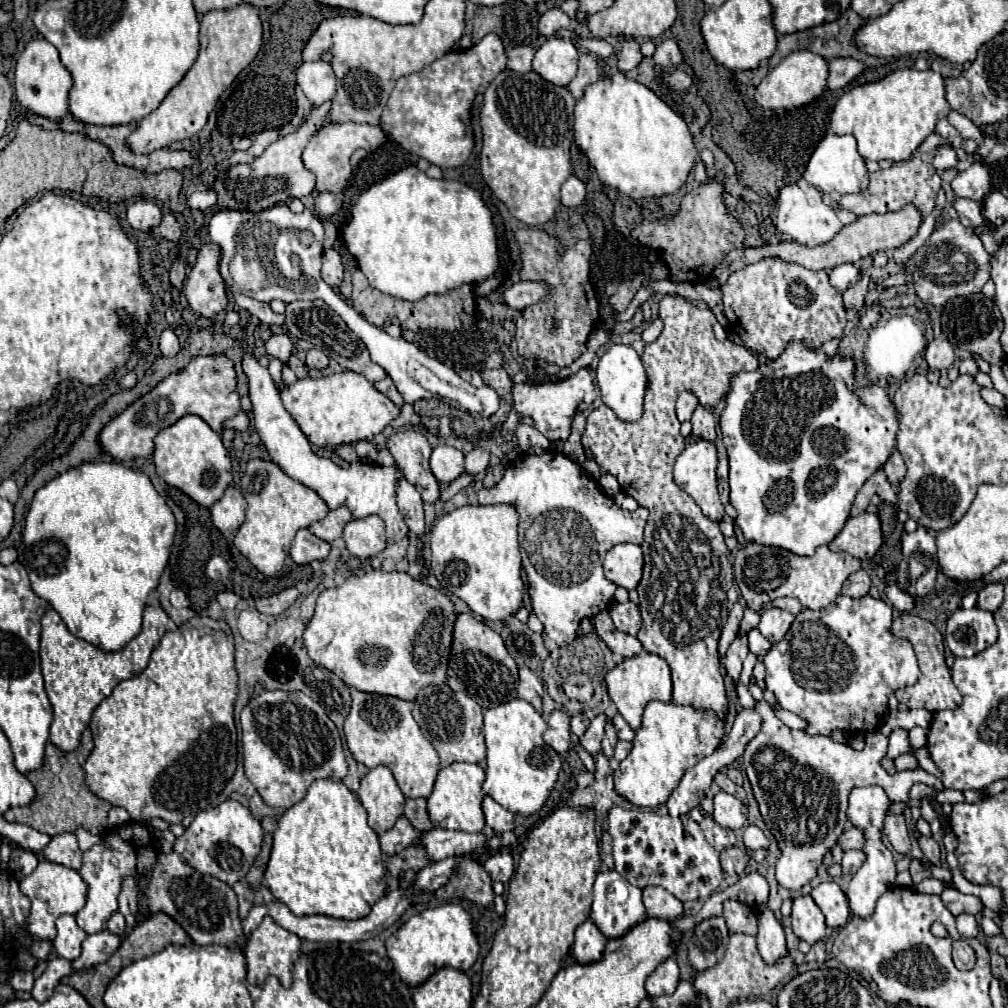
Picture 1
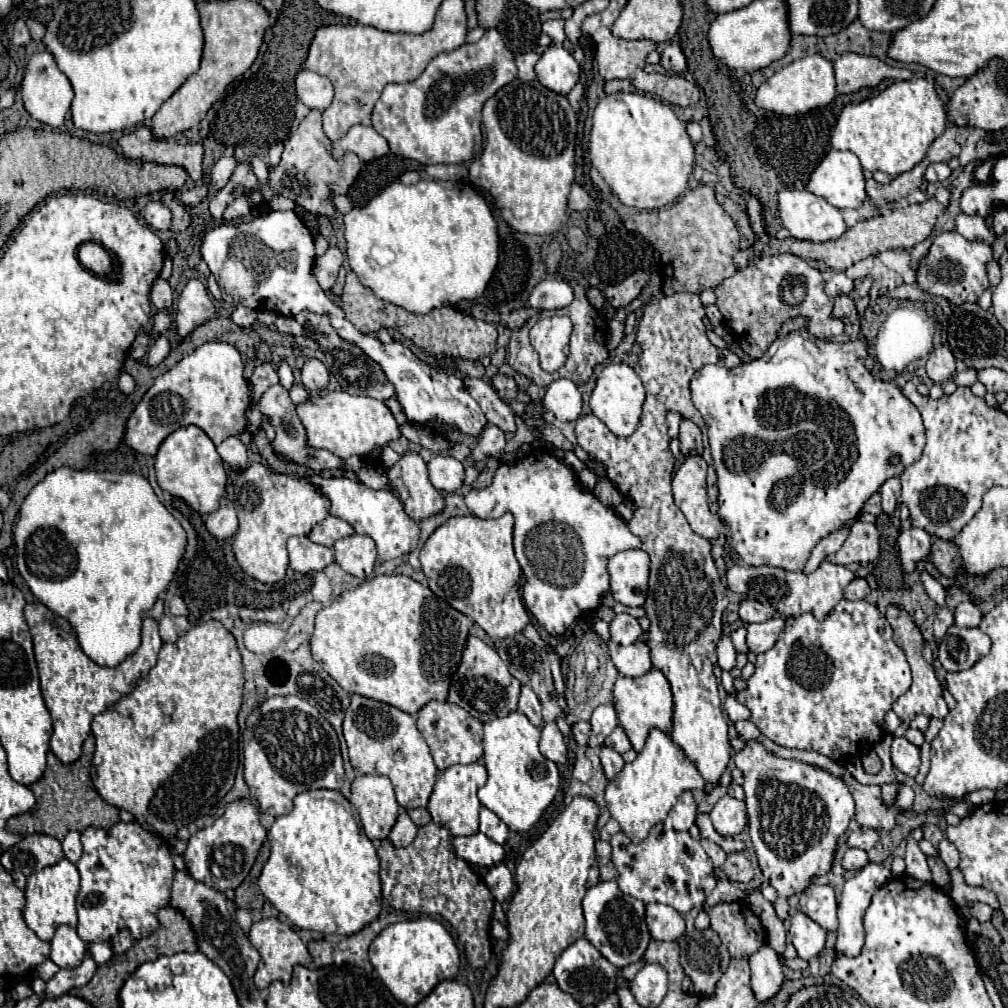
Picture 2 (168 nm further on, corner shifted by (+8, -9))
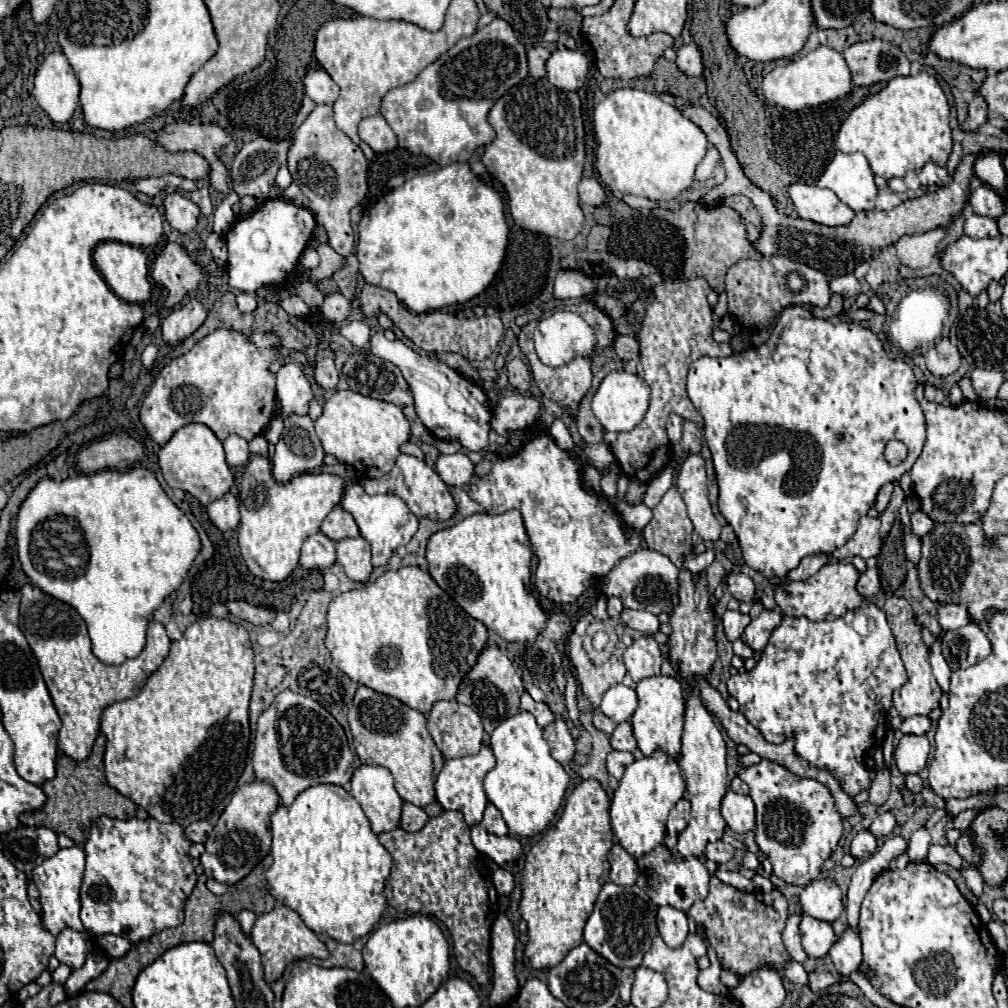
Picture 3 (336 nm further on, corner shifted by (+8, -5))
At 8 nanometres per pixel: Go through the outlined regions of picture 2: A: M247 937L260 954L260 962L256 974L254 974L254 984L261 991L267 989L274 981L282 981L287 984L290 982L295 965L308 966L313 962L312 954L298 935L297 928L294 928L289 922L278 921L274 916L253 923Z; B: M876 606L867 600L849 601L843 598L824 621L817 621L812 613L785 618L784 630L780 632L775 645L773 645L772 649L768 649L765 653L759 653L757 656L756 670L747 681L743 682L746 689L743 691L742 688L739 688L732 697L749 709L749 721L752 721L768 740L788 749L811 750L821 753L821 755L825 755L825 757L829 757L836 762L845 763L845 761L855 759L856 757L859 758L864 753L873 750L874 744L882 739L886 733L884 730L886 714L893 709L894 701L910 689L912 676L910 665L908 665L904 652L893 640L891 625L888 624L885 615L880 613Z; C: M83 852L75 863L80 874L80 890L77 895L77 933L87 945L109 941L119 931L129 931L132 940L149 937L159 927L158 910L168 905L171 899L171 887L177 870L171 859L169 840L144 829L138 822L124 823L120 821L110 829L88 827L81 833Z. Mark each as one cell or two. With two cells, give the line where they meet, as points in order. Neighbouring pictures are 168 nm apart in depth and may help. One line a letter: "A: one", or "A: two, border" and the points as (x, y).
A: one
B: one
C: one

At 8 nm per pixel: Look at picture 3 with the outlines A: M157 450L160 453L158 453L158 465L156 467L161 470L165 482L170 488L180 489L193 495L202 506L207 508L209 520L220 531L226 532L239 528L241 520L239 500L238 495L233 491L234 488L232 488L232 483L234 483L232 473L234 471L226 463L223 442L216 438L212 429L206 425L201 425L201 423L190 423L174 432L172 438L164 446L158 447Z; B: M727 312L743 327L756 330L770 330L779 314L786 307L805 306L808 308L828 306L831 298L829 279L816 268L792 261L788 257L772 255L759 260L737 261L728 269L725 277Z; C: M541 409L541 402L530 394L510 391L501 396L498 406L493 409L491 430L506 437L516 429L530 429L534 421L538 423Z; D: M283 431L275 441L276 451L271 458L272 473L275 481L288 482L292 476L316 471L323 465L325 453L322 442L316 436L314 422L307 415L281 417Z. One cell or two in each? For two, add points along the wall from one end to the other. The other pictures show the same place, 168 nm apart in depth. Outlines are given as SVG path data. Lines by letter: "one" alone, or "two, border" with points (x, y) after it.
A: two, border (232, 491), (225, 492), (205, 506)
B: one
C: one
D: one

